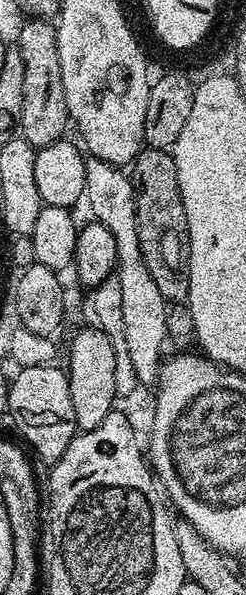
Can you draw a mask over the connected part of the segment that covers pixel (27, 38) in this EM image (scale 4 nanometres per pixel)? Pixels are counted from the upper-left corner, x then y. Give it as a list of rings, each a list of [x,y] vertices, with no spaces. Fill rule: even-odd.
[[[28,20],[22,25],[22,34],[16,46],[17,49],[22,49],[22,66],[20,65],[21,137],[35,148],[51,146],[65,135],[62,133],[66,130],[66,122],[68,126],[68,111],[55,27],[46,20]]]

